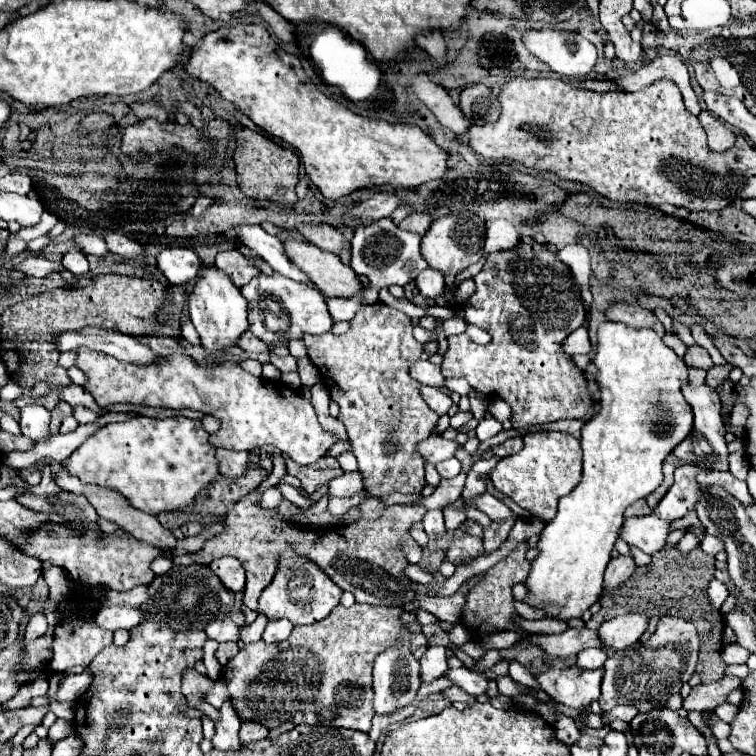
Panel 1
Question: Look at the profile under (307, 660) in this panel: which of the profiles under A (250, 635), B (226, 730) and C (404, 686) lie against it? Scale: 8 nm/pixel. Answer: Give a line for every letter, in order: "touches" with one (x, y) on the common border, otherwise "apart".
A: touches (252, 642)
B: touches (234, 710)
C: touches (372, 676)

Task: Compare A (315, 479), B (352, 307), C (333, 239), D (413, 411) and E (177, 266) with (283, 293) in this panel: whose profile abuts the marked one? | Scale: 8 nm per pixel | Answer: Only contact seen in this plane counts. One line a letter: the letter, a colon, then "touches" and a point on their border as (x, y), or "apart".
A: apart
B: touches (326, 308)
C: apart
D: touches (315, 334)
E: apart

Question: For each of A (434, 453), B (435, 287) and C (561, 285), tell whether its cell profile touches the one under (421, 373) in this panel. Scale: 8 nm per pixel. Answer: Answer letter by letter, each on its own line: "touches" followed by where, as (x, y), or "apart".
A: apart
B: apart
C: touches (441, 372)

